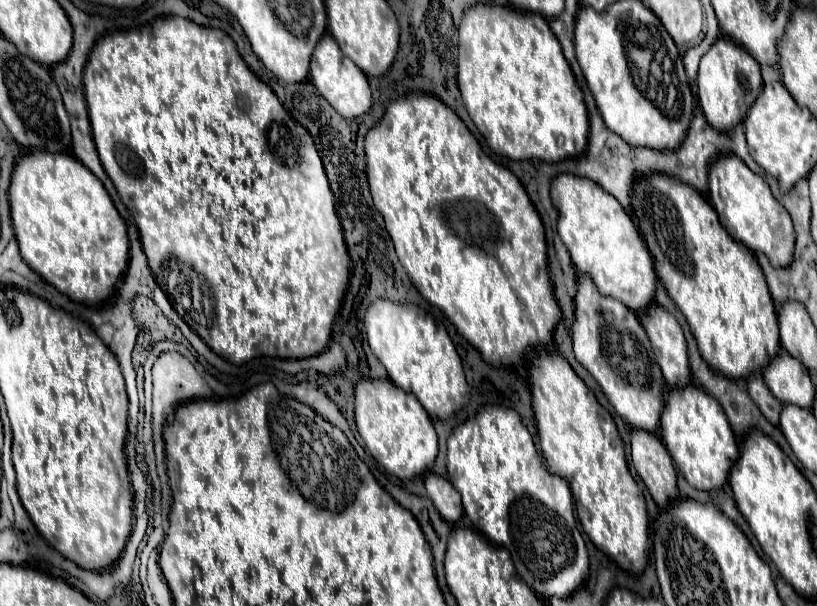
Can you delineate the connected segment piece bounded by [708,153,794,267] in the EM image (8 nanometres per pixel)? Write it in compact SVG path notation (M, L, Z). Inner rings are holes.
M734 153L722 155L716 163L712 163L708 171L708 199L720 215L722 227L728 231L728 235L732 235L732 239L744 243L754 253L764 253L776 267L786 267L792 261L794 229L790 215L774 199L764 179L752 173Z

